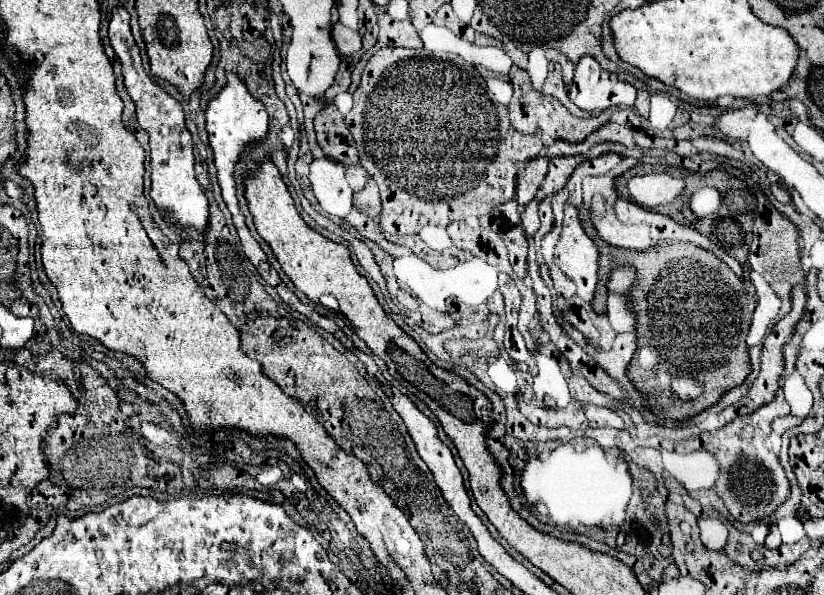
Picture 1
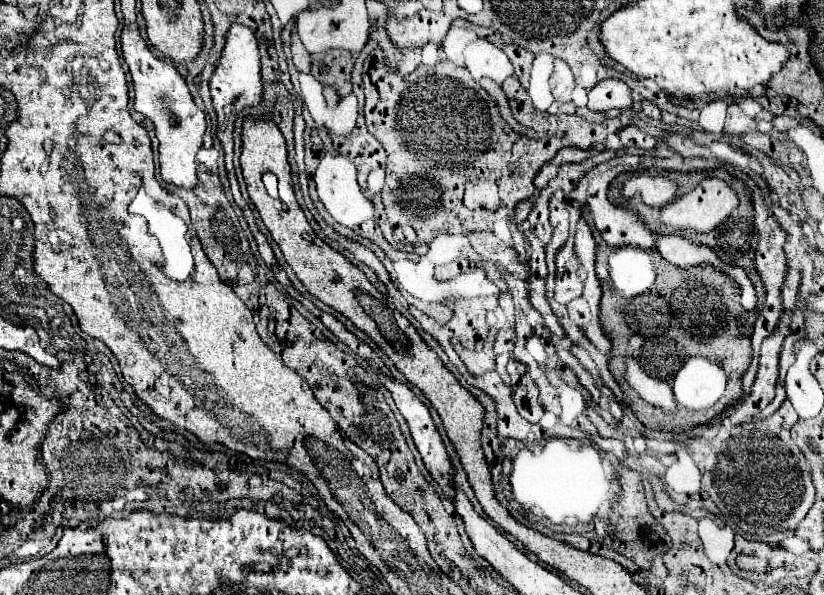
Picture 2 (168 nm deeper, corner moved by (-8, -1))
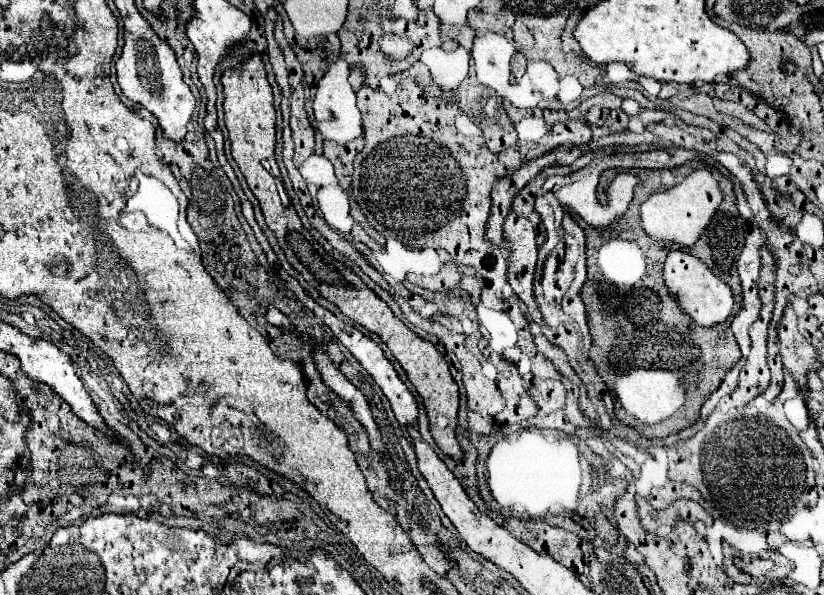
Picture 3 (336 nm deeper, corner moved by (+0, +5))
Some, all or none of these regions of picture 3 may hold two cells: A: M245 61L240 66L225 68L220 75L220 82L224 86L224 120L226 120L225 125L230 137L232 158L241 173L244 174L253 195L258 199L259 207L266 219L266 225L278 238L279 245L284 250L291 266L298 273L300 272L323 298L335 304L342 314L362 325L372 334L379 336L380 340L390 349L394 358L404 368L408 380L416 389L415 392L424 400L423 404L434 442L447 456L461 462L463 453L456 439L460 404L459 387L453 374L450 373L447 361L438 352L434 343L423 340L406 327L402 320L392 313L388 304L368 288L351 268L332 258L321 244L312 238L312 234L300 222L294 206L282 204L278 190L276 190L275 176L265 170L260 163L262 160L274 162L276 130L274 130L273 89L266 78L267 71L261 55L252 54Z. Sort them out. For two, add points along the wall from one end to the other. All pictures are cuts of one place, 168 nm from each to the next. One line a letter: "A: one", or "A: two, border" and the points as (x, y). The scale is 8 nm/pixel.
A: one

